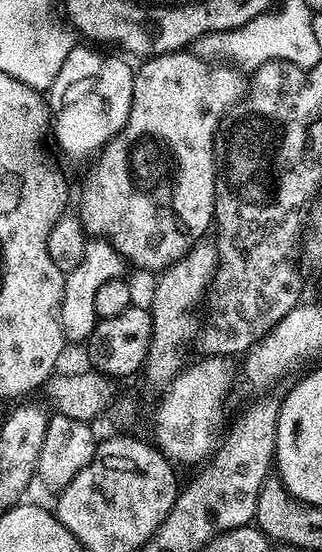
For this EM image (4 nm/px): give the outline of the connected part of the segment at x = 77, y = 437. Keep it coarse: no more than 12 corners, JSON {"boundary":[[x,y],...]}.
{"boundary":[[56,412],[25,505],[55,511],[98,445],[93,427]]}

